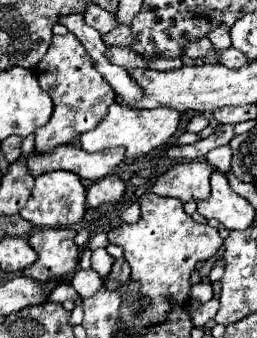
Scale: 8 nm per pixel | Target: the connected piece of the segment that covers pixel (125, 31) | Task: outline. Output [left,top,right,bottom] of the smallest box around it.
[103,26,133,46]

